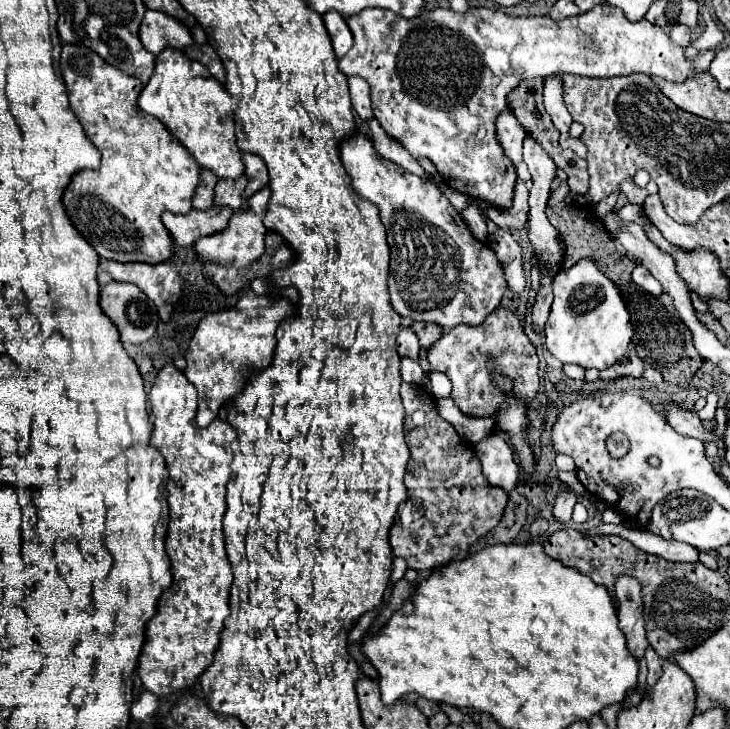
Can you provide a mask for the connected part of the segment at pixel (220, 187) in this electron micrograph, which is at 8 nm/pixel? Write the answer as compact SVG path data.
M239 177L235 181L227 179L227 181L219 181L215 185L215 199L213 205L215 207L229 207L233 211L245 209L245 201L243 201L243 189L247 185L247 177Z

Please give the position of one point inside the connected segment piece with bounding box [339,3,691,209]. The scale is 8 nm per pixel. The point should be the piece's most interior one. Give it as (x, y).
(438, 82)

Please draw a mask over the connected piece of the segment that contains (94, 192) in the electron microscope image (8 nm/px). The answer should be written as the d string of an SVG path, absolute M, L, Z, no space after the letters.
M65 43L59 67L71 111L101 153L99 169L81 169L65 187L63 207L67 217L101 259L121 263L167 261L173 253L173 241L161 223L161 213L191 211L191 195L199 183L199 165L163 123L137 107L137 97L143 91L139 79L105 63L83 45Z

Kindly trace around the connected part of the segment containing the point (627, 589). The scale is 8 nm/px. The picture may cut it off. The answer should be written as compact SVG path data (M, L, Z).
M619 577L617 585L617 599L619 599L619 629L627 637L629 653L641 661L647 645L645 629L643 629L643 601L641 601L641 585L631 577Z

